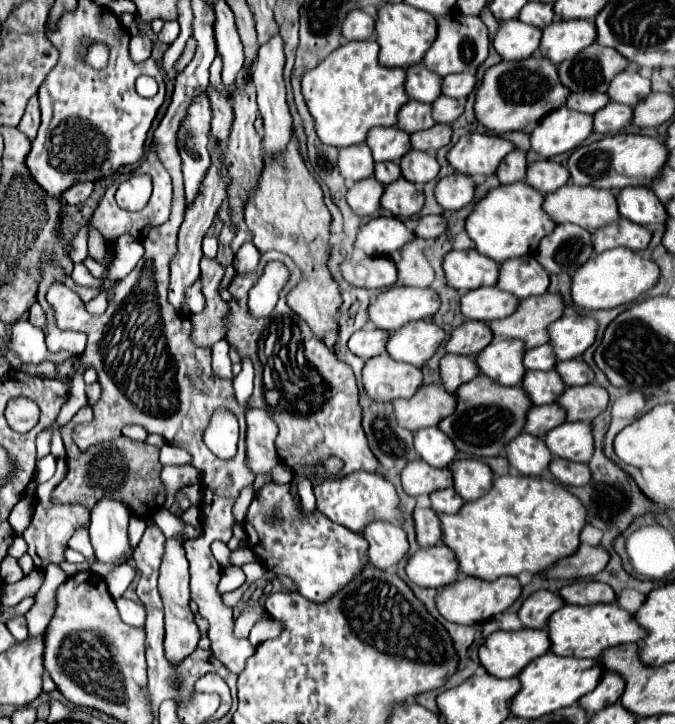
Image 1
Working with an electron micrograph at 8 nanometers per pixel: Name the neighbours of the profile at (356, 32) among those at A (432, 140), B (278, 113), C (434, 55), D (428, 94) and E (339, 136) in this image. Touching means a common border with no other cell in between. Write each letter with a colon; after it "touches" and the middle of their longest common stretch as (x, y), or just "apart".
A: apart
B: apart
C: apart
D: apart
E: touches (358, 40)

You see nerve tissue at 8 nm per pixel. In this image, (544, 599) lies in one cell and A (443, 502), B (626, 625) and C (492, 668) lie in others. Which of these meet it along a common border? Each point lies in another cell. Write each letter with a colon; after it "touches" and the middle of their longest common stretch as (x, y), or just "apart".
A: apart
B: touches (553, 613)
C: touches (534, 628)

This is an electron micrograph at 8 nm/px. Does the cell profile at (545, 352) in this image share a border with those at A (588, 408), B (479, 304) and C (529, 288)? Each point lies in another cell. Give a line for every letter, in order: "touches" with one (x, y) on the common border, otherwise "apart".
A: apart
B: apart
C: apart

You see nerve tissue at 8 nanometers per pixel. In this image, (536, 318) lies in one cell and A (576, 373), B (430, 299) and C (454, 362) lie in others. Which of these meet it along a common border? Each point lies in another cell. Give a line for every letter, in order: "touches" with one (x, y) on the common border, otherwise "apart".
A: apart
B: apart
C: apart

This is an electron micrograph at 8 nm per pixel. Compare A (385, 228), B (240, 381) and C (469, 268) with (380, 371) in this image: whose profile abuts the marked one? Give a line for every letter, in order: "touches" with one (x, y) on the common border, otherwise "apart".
A: apart
B: apart
C: apart

